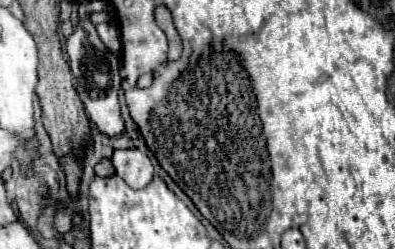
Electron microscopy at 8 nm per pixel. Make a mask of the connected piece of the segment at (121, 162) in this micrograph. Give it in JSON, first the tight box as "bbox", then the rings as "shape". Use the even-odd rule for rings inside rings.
{"bbox":[112,149,154,189],"shape":[[[118,149],[112,155],[112,165],[116,173],[132,187],[142,189],[152,181],[154,167],[146,153],[138,149]]]}

